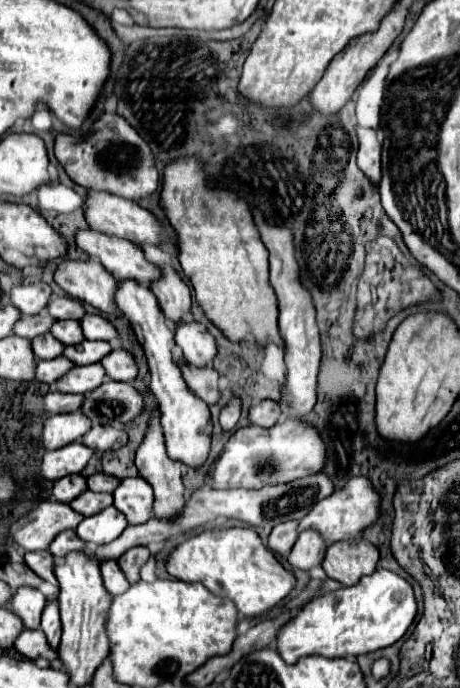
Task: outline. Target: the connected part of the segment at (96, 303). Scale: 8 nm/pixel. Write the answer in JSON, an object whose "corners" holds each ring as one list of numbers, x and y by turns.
{"corners":[[65,259,57,265,55,283,71,297,81,299,105,313,113,311,117,281,95,259]]}

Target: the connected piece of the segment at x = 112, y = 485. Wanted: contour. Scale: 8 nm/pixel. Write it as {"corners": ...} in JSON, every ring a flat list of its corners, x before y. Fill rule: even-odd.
{"corners":[[95,473,87,479,87,487,91,491,101,491,101,493,113,493,117,489,121,481,113,475,107,475,107,473]]}

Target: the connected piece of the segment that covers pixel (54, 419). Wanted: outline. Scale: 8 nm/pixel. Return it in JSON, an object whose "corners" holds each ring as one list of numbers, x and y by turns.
{"corners":[[81,411,51,415,43,427,43,445,45,449,61,449,69,443,77,443,91,429,89,417]]}

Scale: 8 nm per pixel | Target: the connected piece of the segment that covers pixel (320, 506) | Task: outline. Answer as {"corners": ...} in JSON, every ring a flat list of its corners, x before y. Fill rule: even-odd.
{"corners":[[351,477,343,489,315,503,315,507,299,521,299,531,315,527,321,533,321,537,331,545,337,541,361,537,361,533,367,527,375,525,379,517,381,517,381,499,371,481,367,477]]}

